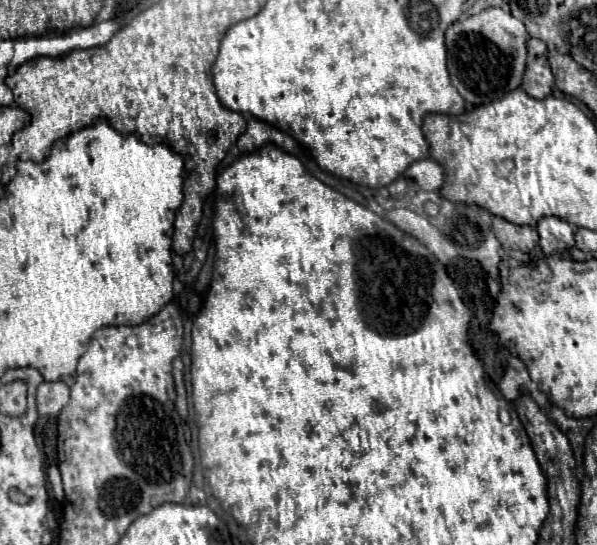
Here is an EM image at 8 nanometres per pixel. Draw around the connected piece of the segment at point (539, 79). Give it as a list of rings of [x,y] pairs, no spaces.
[[[542,55],[528,61],[526,73],[522,79],[522,89],[534,99],[544,99],[552,95],[552,87],[554,87],[554,75],[550,71],[548,59]]]

